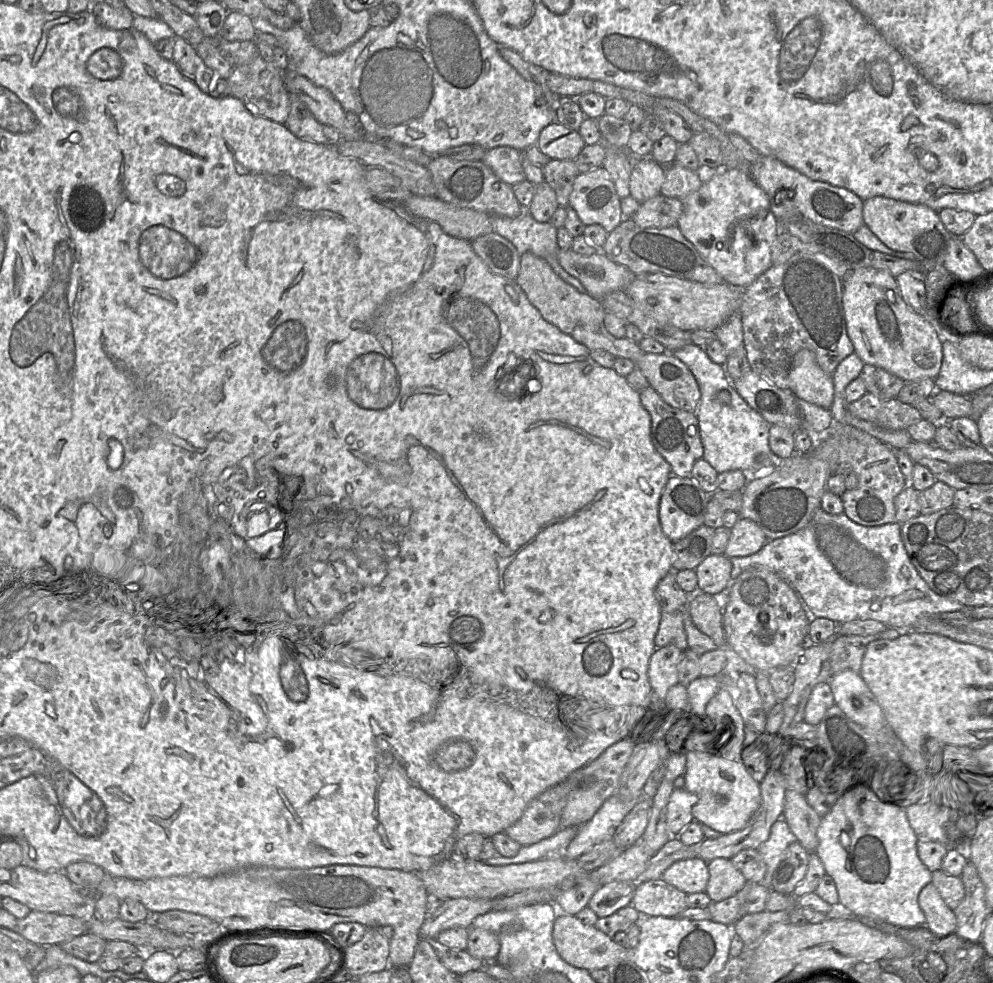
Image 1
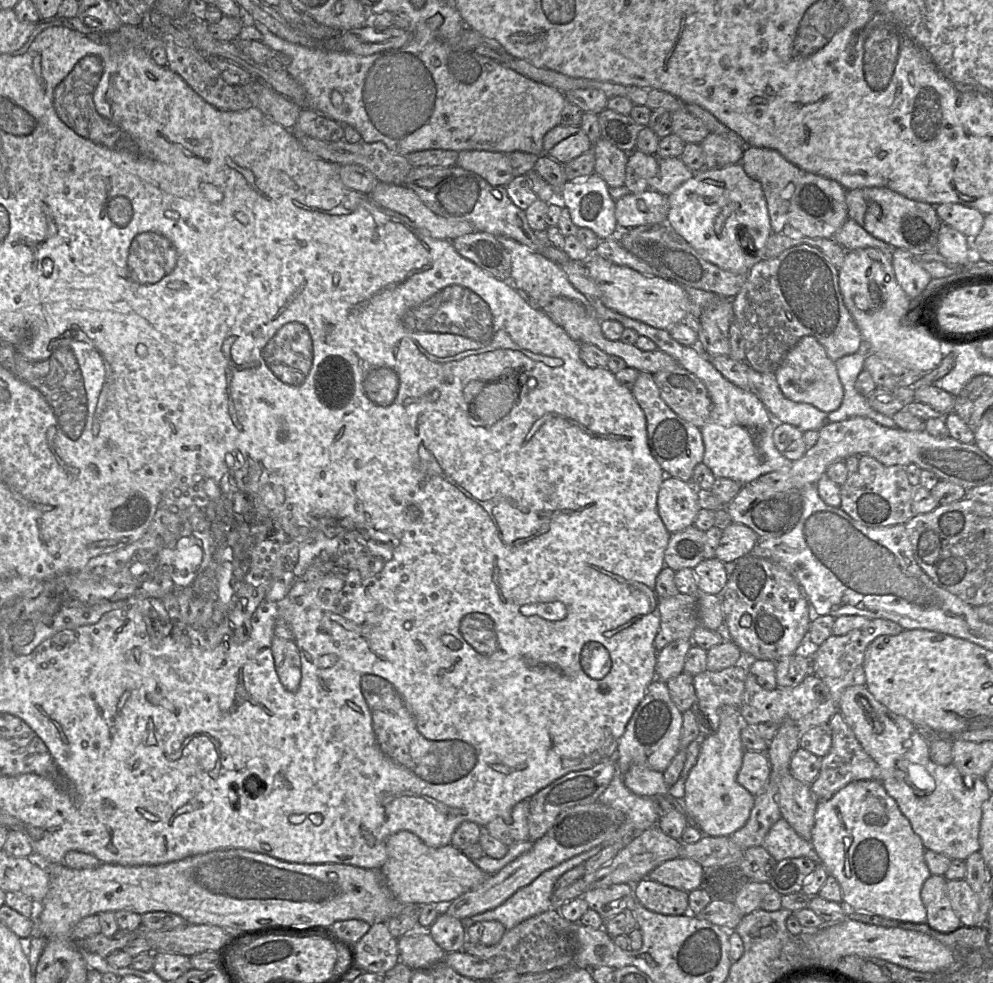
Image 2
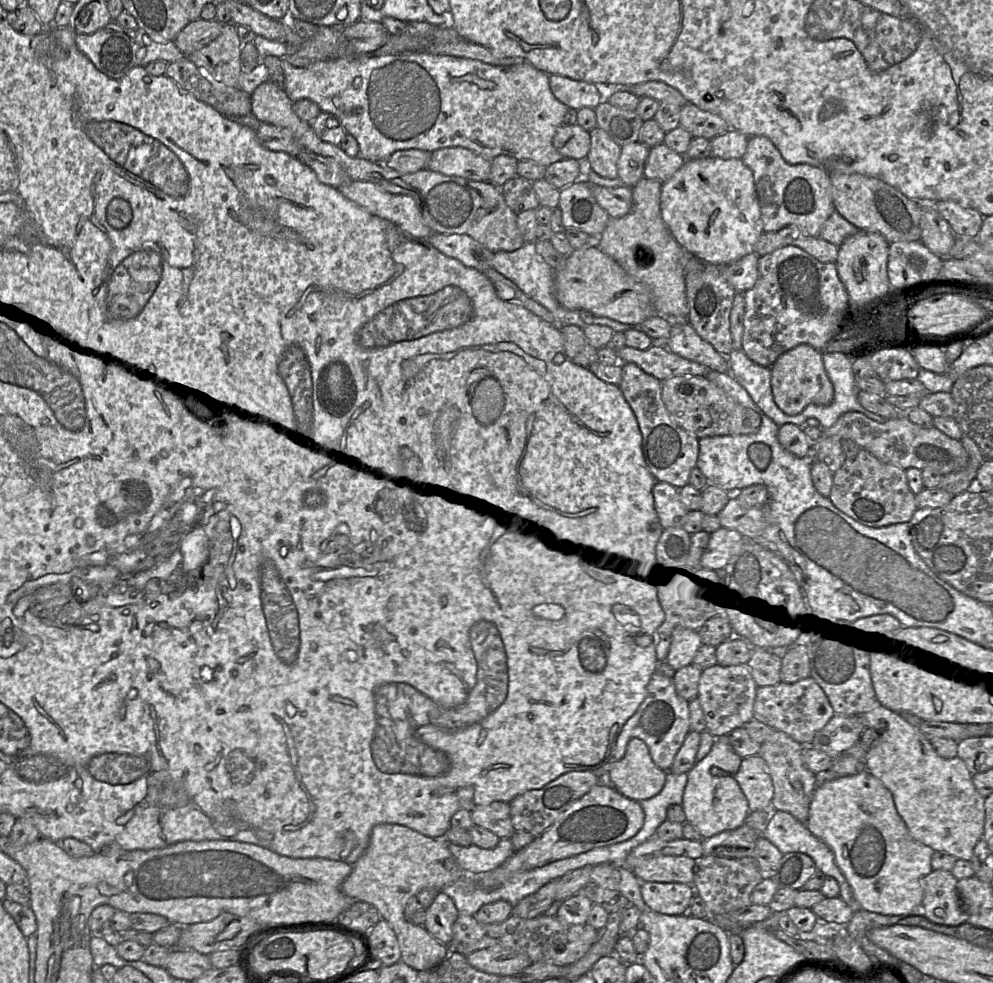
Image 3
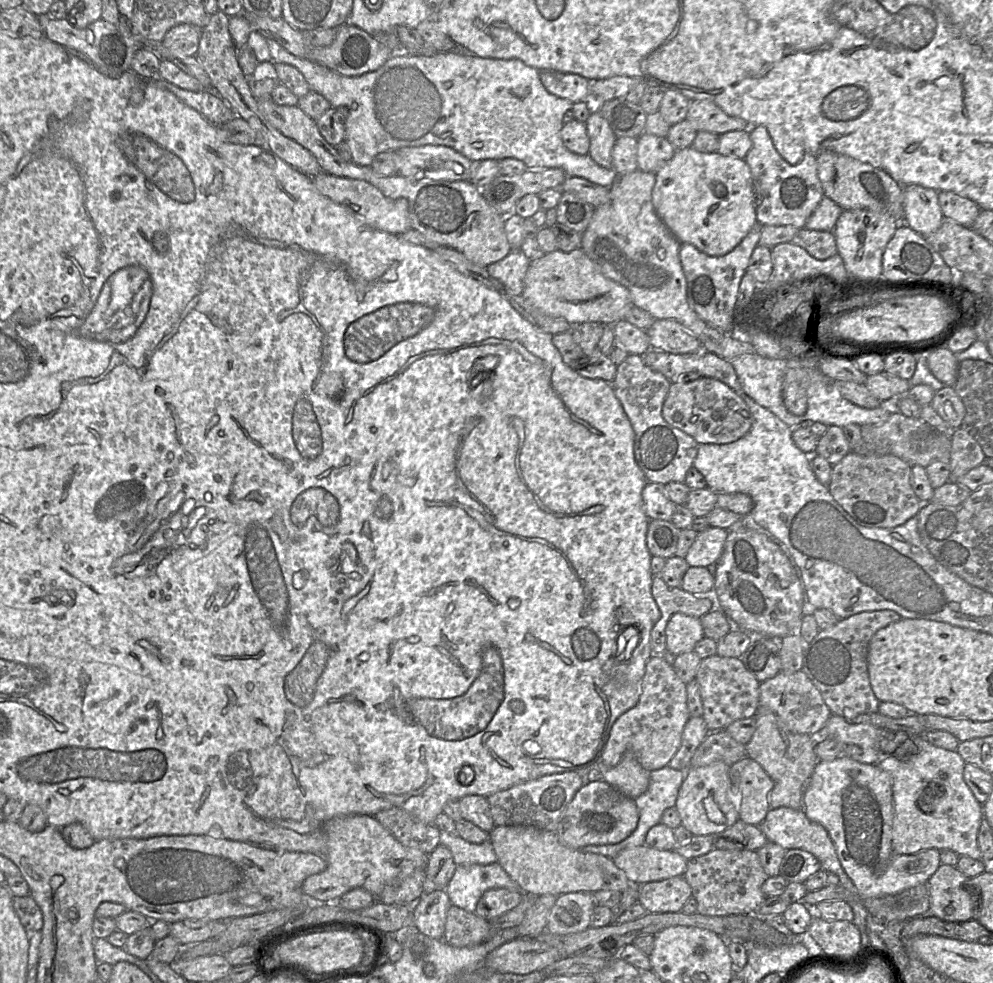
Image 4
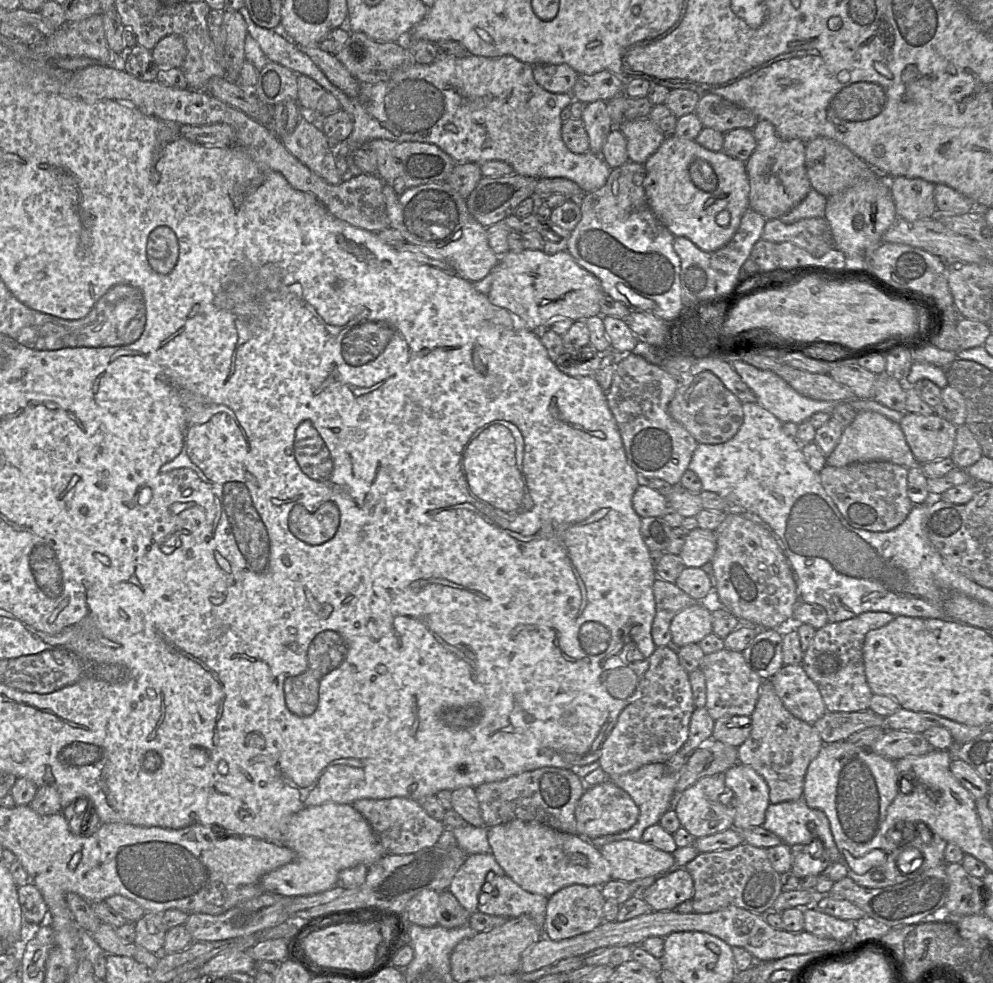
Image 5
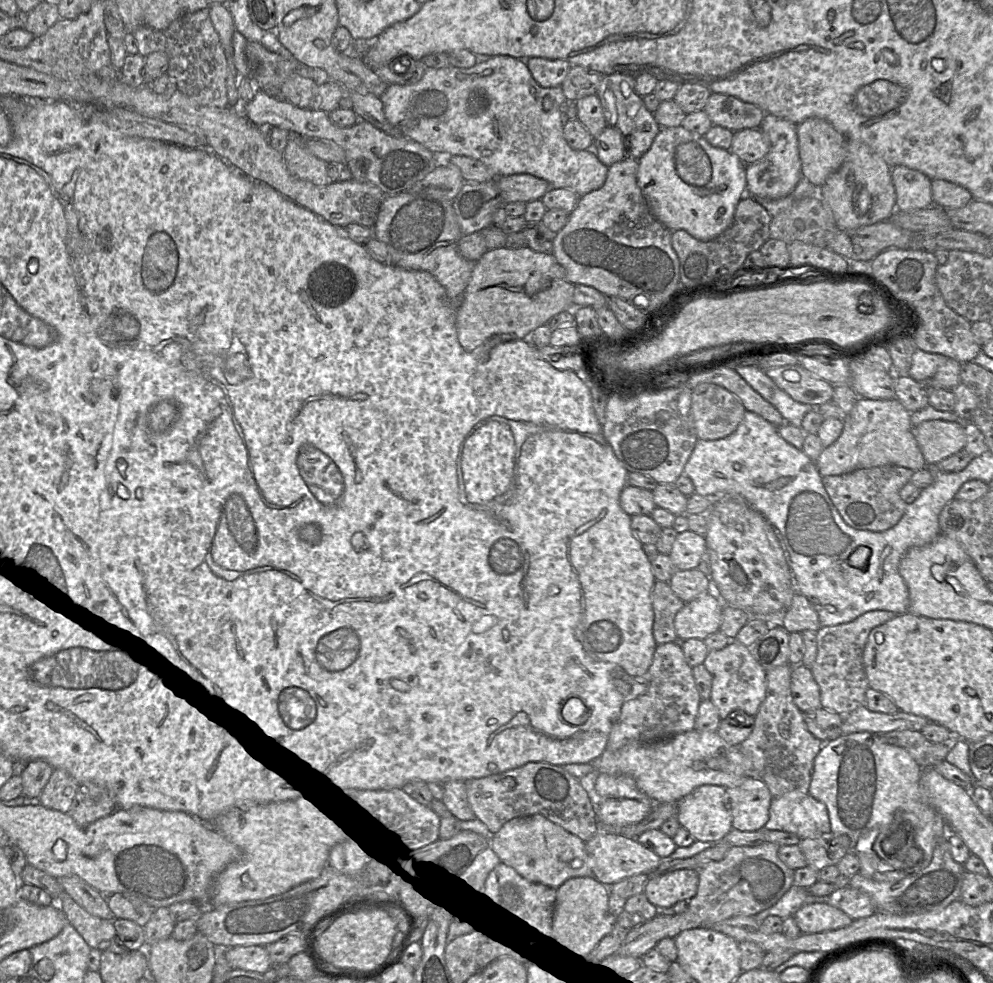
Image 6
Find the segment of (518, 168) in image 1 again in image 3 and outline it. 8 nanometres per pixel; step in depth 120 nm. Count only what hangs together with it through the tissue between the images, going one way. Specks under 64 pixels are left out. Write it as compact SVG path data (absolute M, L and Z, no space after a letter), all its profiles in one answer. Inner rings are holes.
M445 147L431 153L427 169L447 176L489 181L491 160L464 147Z

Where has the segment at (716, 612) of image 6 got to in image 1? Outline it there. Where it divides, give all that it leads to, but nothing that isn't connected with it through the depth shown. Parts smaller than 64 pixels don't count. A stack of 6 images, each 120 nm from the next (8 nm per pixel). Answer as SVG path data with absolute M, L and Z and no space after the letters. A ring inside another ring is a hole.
M675 645L656 648L650 657L648 678L650 693L661 698L663 693L677 682L678 663L683 651Z

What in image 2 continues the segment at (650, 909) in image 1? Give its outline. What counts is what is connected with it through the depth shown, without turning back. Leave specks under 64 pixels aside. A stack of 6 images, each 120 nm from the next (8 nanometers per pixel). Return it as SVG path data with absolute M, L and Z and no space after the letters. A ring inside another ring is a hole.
M648 877L633 885L634 897L647 909L664 915L689 912L689 892L656 882Z

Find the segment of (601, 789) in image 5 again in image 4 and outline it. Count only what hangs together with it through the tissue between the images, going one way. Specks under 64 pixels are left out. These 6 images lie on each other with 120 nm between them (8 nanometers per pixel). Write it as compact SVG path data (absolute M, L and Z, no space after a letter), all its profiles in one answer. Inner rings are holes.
M604 780L583 785L565 809L556 833L561 844L573 849L588 845L616 844L637 827L639 812L634 799L626 796Z

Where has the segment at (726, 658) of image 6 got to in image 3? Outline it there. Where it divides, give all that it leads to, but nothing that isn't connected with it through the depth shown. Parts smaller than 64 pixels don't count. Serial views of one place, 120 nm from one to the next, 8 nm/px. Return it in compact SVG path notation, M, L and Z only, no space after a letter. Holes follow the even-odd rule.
M745 664L704 668L698 682L698 696L705 717L705 730L715 738L729 735L734 729L744 727L753 718L753 706L758 685Z

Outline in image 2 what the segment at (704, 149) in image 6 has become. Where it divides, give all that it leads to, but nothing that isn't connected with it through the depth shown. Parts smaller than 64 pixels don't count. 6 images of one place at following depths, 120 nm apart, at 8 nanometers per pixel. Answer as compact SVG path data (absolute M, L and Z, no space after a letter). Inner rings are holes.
M736 163L717 169L704 168L701 171L695 172L694 176L691 179L684 182L674 192L668 195L668 203L669 210L666 223L668 223L676 233L682 236L700 254L703 259L711 262L723 270L735 274L747 275L756 263L760 262L763 259L766 259L764 255L766 242L769 236L772 234L767 202L760 182L748 176L745 173L741 163Z

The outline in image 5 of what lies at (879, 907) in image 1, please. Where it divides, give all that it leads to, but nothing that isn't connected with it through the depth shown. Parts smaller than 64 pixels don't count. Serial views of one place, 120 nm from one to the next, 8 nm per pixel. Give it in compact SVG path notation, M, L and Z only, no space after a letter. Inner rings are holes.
M847 740L825 744L808 767L803 800L810 808L825 813L840 851L841 861L847 868L847 876L863 887L884 888L899 884L945 862L947 842L938 835L934 834L929 839L929 836L917 834L911 843L899 847L891 841L891 837L888 838L889 829L882 833L888 807L898 792L895 761ZM910 846L923 852L922 865L919 867L921 869L915 873L902 873L897 859L903 851L910 851Z

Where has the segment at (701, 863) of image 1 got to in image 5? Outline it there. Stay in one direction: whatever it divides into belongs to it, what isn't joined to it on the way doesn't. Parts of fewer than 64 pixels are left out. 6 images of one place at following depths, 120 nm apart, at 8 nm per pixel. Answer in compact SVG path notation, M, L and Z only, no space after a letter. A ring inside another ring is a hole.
M618 840L600 847L611 866L613 880L632 882L649 876L660 876L676 867L672 853L640 841Z

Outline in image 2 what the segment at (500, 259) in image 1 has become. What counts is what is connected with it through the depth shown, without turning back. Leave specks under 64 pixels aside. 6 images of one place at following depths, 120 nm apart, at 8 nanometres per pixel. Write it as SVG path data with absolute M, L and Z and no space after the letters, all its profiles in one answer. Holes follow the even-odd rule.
M474 231L452 240L456 251L487 274L501 281L511 279L511 256L498 238L490 233Z

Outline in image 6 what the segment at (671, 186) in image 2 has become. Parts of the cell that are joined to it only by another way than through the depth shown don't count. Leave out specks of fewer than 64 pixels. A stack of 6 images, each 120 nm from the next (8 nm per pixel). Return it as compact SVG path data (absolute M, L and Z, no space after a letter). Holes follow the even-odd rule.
M613 73L601 76L596 95L607 124L618 129L623 136L626 156L639 160L649 150L661 127L635 91L635 75Z

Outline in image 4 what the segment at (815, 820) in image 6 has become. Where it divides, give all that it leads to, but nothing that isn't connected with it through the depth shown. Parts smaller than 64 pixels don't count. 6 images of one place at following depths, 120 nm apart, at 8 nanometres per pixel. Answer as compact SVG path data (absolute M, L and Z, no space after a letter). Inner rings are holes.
M788 807L770 809L759 827L768 841L779 844L785 850L801 849L813 854L821 863L823 870L835 873L844 888L852 895L858 895L856 886L839 861L835 846L827 830L822 825L809 820L803 809L792 809Z

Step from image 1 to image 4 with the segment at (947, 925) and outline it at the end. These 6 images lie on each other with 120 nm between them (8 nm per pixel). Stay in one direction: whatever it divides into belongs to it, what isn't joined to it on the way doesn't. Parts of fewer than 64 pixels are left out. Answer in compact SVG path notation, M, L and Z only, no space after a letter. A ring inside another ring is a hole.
M941 864L926 883L930 896L929 914L948 922L976 919L977 893L968 880L955 866Z

